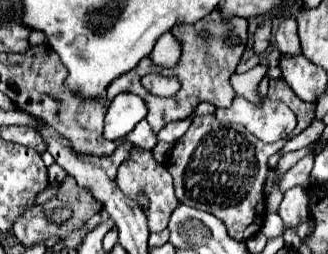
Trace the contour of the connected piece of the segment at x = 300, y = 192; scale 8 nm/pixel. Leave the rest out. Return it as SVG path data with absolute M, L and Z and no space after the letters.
M297 185L285 193L279 207L279 215L289 227L295 227L309 217L309 197L305 185Z

